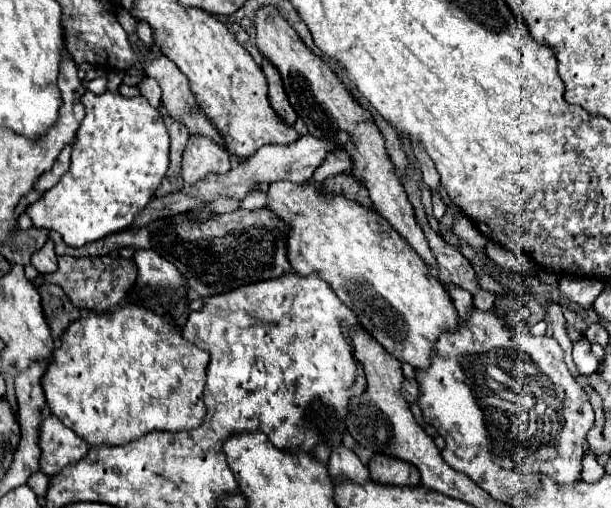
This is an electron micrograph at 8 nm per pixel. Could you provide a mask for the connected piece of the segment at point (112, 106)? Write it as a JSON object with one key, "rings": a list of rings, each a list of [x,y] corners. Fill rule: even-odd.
{"rings":[[[87,91],[81,101],[85,105],[85,119],[77,129],[69,171],[53,189],[45,191],[39,201],[27,207],[27,215],[35,227],[55,229],[69,247],[83,247],[85,243],[107,237],[109,233],[127,229],[133,223],[133,217],[137,217],[137,213],[141,213],[155,197],[155,191],[169,169],[169,131],[161,113],[149,105],[145,97],[137,95],[125,99],[111,91],[105,91],[103,95]]]}

